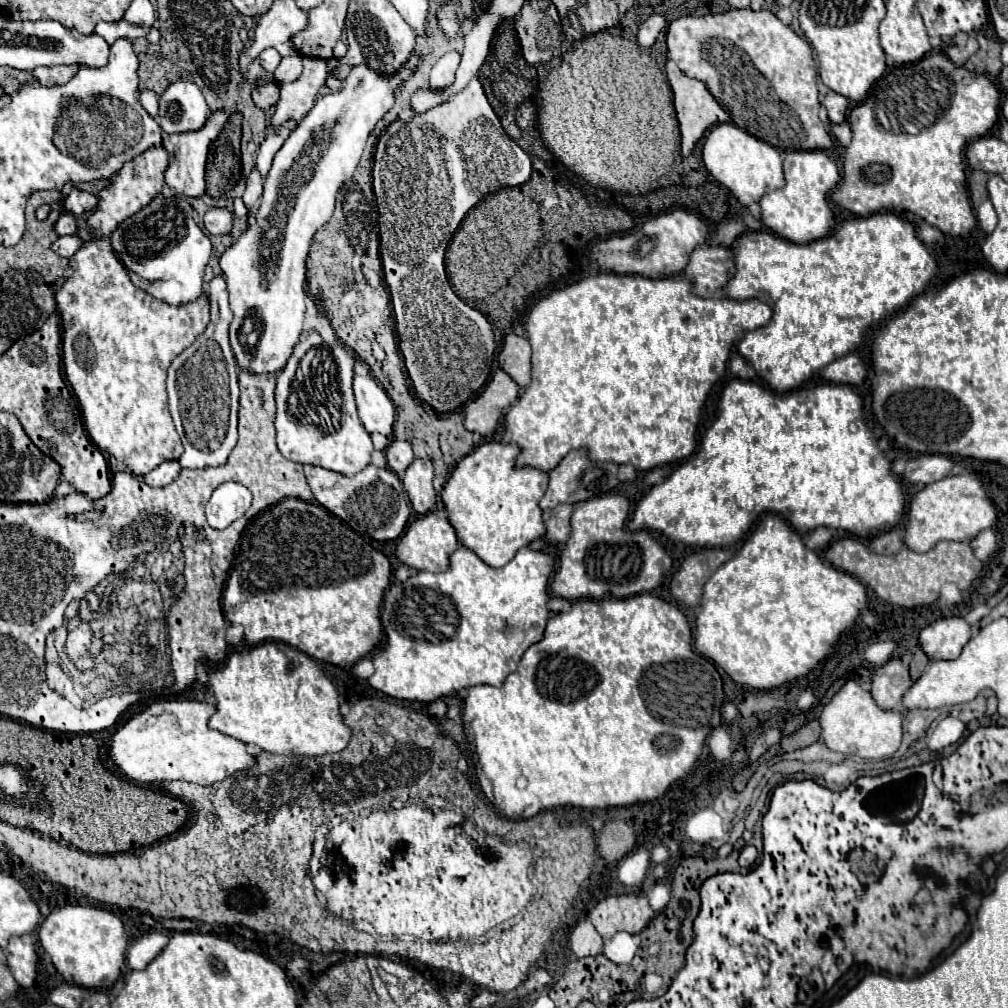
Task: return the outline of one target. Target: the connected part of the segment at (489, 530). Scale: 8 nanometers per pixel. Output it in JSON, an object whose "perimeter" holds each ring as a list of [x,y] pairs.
{"perimeter":[[[485,442],[455,466],[441,492],[459,542],[493,568],[505,566],[519,548],[529,546],[547,532],[539,500],[547,490],[549,474],[531,466],[515,468],[517,456],[519,448],[515,444]]]}

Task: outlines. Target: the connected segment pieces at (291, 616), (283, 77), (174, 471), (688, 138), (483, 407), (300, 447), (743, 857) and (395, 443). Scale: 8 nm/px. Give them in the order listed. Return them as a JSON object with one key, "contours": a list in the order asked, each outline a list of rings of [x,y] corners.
{"contours":[[[[285,498],[247,524],[225,584],[223,612],[229,624],[245,628],[245,642],[249,646],[279,640],[299,648],[317,662],[351,668],[383,640],[381,604],[391,576],[389,558],[355,534],[343,520],[337,522],[337,516],[317,504]]],[[[287,56],[287,58],[281,60],[281,64],[277,66],[277,70],[273,72],[275,74],[275,82],[277,84],[287,84],[287,82],[299,78],[301,70],[303,70],[301,56]]],[[[169,460],[169,462],[163,462],[161,466],[157,466],[155,470],[147,472],[143,476],[143,480],[149,484],[149,486],[167,486],[171,484],[181,472],[181,466],[177,460]]],[[[667,60],[667,78],[669,78],[669,86],[673,90],[673,102],[675,102],[675,114],[677,114],[677,120],[679,120],[679,132],[681,132],[681,158],[685,160],[687,156],[691,156],[695,144],[703,138],[705,130],[713,124],[723,124],[727,122],[727,114],[725,110],[715,102],[715,98],[709,94],[709,90],[705,88],[703,82],[699,80],[693,80],[693,78],[687,78],[677,66],[673,60]]],[[[501,368],[495,370],[479,396],[465,406],[465,428],[483,438],[497,434],[505,412],[517,398],[519,386],[515,380]]],[[[315,330],[303,332],[275,388],[277,446],[287,460],[315,464],[343,476],[353,476],[371,464],[373,442],[357,416],[351,388],[355,364],[357,358],[343,344],[331,346]]],[[[747,844],[747,846],[741,850],[741,854],[739,854],[739,864],[741,864],[743,868],[751,868],[751,866],[755,864],[755,860],[757,860],[757,850],[755,850],[755,846]]],[[[391,440],[389,448],[385,450],[387,454],[387,462],[389,462],[389,468],[403,476],[403,472],[415,462],[415,456],[413,456],[413,450],[411,450],[411,444],[407,440]]]]}

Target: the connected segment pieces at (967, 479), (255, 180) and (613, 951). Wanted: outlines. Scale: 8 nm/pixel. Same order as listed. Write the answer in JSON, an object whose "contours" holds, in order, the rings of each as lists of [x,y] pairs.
{"contours":[[[[947,476],[939,482],[927,484],[921,492],[913,496],[907,514],[905,544],[915,552],[929,552],[941,540],[971,540],[981,530],[991,528],[995,522],[995,502],[989,498],[977,476]]],[[[257,170],[251,172],[249,180],[247,180],[247,190],[245,190],[242,199],[249,210],[256,208],[256,202],[260,202],[260,197],[263,192],[263,182]]],[[[627,932],[615,934],[611,940],[605,942],[605,956],[615,964],[629,964],[639,948],[639,938]]]]}

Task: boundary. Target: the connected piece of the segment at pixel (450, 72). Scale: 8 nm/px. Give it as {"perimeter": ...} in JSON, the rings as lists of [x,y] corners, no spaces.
{"perimeter":[[[447,52],[445,56],[441,56],[435,62],[435,66],[431,68],[431,74],[429,74],[431,90],[443,90],[455,82],[455,72],[457,72],[459,60],[461,60],[461,56],[457,52]]]}

